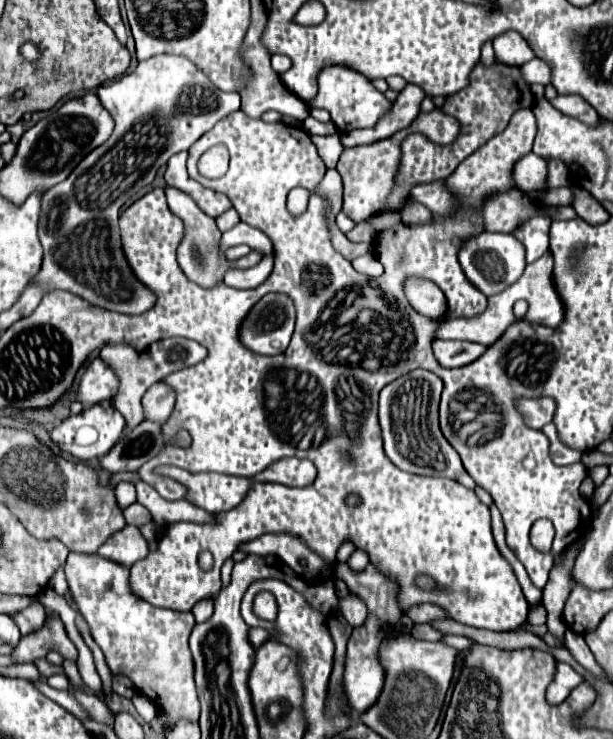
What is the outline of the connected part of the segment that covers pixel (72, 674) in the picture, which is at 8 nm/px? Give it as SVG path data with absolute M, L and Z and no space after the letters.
M63 661L63 669L65 669L65 673L67 673L67 677L71 679L71 683L73 683L73 687L75 689L79 689L81 691L81 687L77 687L77 685L81 685L83 681L81 681L81 677L79 677L79 673L77 673L77 665L73 663L73 661Z

